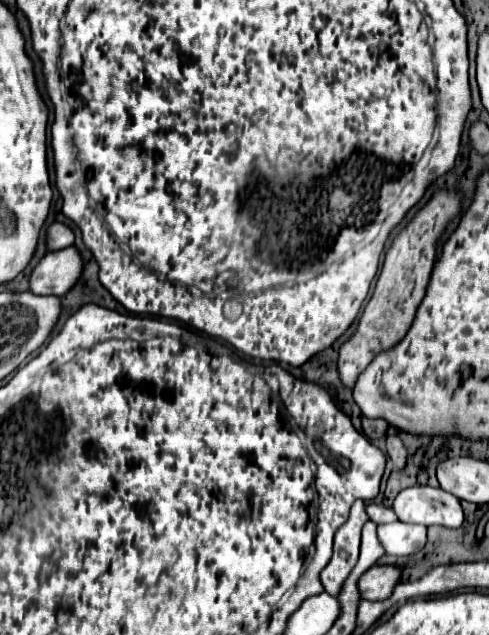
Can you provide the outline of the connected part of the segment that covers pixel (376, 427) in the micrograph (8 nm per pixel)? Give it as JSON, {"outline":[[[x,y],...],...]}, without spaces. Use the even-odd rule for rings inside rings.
{"outline":[[[362,415],[362,429],[366,433],[368,439],[376,441],[376,439],[382,439],[386,437],[386,429],[388,429],[388,423],[384,419],[368,419]]]}

